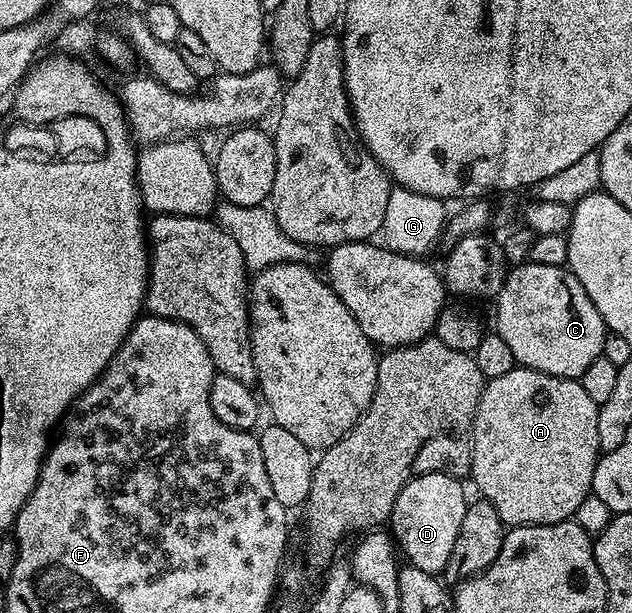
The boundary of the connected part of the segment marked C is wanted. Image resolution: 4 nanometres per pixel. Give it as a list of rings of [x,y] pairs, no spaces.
[[[525,261],[509,269],[508,279],[502,284],[499,294],[494,299],[496,305],[495,333],[506,340],[510,352],[514,352],[517,367],[526,370],[546,372],[559,378],[579,379],[594,360],[604,353],[604,335],[606,327],[598,308],[594,308],[594,300],[586,296],[586,288],[578,284],[571,270],[550,264],[534,264]]]

